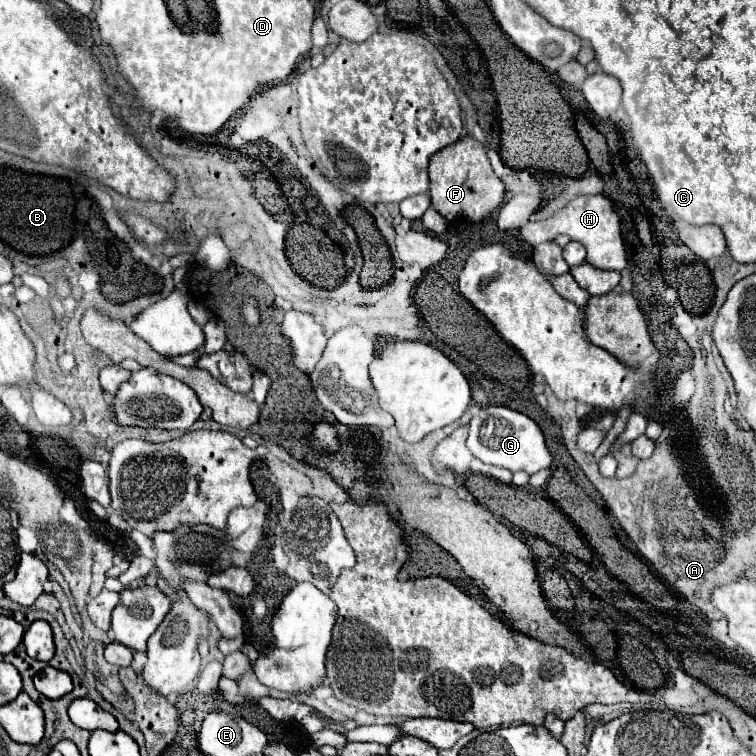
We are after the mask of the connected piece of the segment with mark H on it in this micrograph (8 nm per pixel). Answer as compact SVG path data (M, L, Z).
M579 195L571 203L567 203L563 209L559 209L555 215L551 215L545 221L527 223L521 233L523 237L533 245L533 241L539 241L539 231L553 231L569 235L573 241L579 241L587 249L587 263L595 269L605 271L623 271L627 269L627 253L621 239L621 223L617 213L613 211L613 205L603 195Z

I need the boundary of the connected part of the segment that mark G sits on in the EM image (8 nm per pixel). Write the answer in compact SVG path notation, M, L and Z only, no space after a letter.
M481 407L479 413L471 417L467 449L483 463L509 469L512 473L525 471L533 475L541 469L549 469L551 465L551 455L547 451L545 437L539 425L527 415L509 407Z

